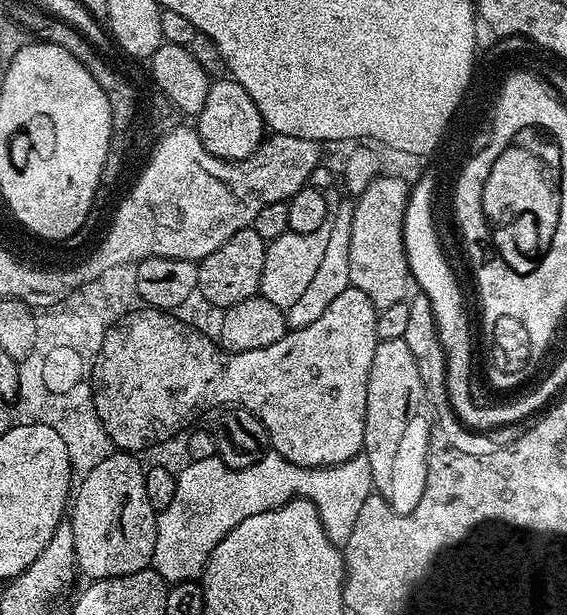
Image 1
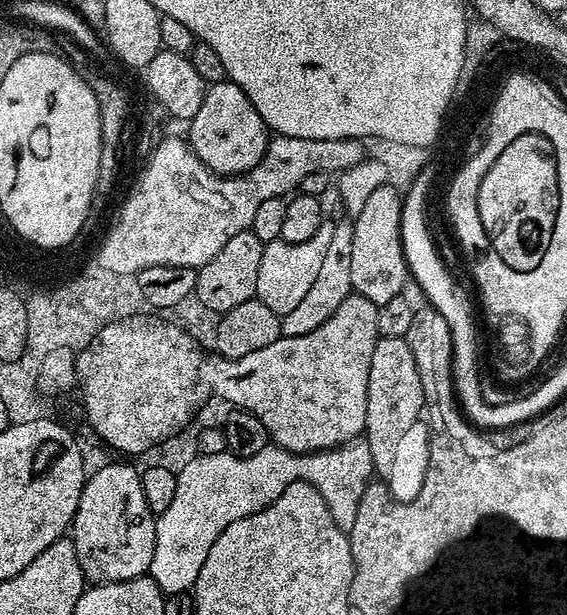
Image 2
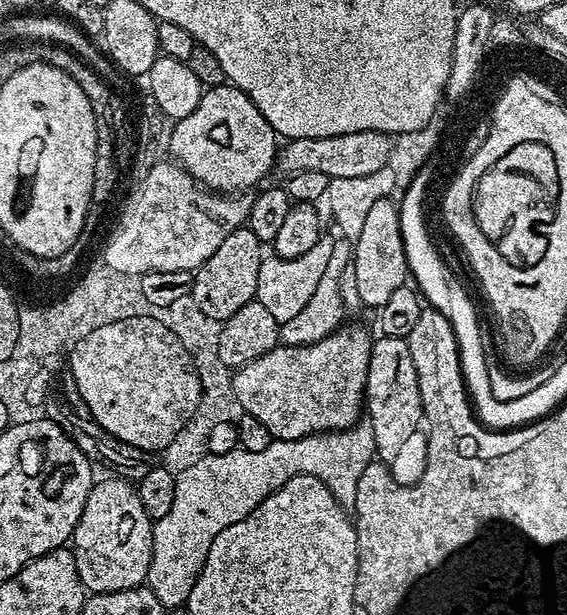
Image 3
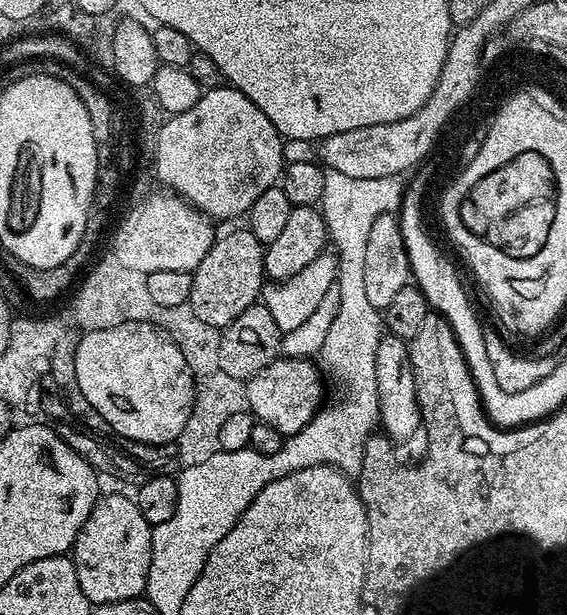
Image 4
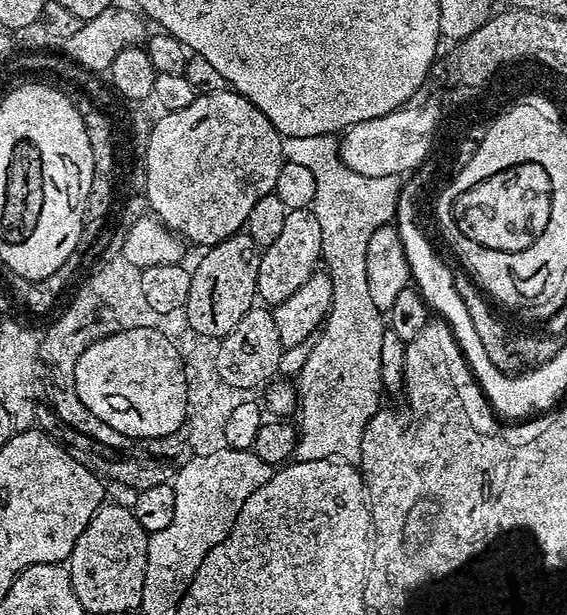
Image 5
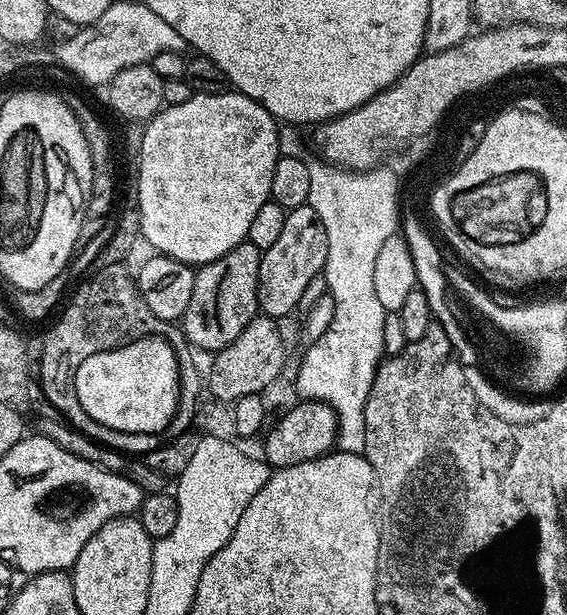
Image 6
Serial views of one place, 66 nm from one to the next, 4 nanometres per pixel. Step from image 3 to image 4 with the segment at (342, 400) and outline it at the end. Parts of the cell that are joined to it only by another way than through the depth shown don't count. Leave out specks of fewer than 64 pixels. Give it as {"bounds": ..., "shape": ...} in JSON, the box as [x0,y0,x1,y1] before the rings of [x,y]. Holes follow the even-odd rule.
{"bounds":[246,356,324,437],"shape":[[[289,356],[278,358],[246,381],[247,411],[259,423],[269,424],[274,430],[278,430],[281,437],[293,436],[306,427],[322,407],[320,399],[324,396],[324,388],[320,385],[320,376],[322,377],[321,369],[311,359],[299,360]]]}

